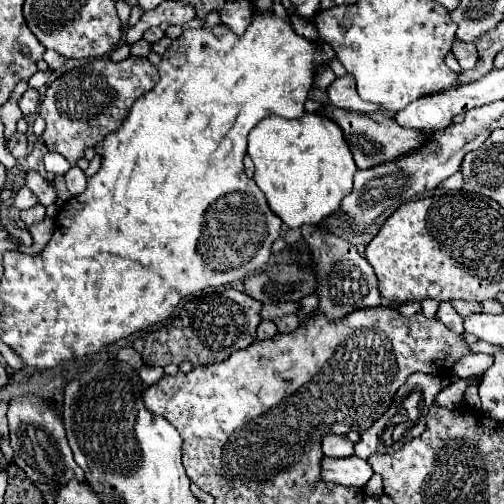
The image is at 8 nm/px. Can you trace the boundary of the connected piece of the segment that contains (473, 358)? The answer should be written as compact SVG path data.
M470 353L470 355L464 355L460 361L454 363L452 375L462 377L462 379L468 379L468 377L486 373L490 365L492 365L492 355L486 355L486 353Z

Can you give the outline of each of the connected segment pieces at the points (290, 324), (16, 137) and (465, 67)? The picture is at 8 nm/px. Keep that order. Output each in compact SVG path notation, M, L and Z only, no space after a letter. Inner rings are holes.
M284 315L284 317L276 319L274 323L280 333L292 333L292 331L296 331L296 327L300 327L300 317L298 315Z
M18 132L14 133L6 147L17 160L24 158L27 155L26 135Z
M456 39L452 45L452 53L456 55L462 71L472 71L472 67L476 67L476 63L478 63L478 51L470 43L460 43Z

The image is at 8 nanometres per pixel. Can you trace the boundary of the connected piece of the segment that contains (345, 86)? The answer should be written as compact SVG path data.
M344 75L344 77L334 79L334 83L328 87L328 97L330 97L330 103L340 109L352 109L352 111L360 111L360 113L378 111L376 105L366 103L358 97L356 83L354 83L352 75Z

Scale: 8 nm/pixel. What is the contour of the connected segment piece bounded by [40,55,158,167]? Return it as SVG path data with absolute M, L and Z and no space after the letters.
M128 57L120 63L110 59L92 59L66 73L62 73L46 89L40 105L40 115L46 121L44 143L50 151L62 153L74 167L84 157L88 147L104 141L112 131L118 131L132 109L132 103L148 93L158 83L158 69L148 57Z

